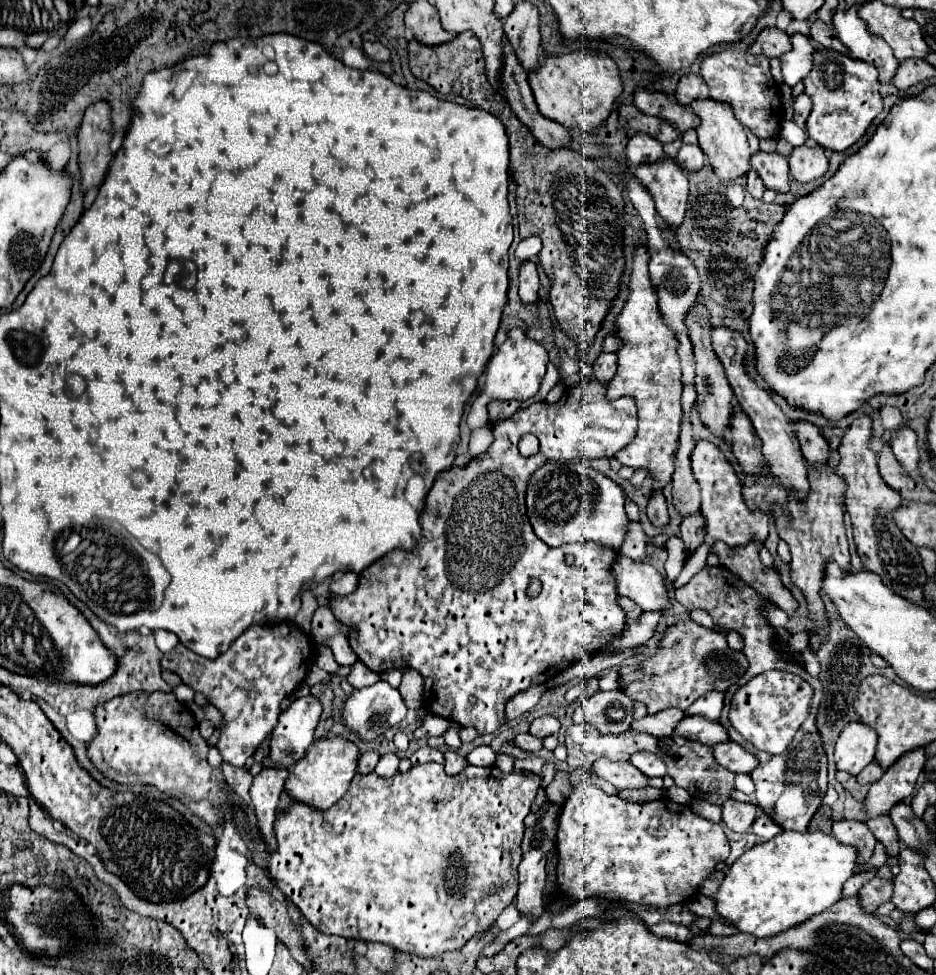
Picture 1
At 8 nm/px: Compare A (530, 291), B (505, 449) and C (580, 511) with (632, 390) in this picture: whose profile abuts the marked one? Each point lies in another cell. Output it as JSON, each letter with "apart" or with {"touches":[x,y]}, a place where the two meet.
{"A":"apart","B":{"touches":[636,414]},"C":"apart"}

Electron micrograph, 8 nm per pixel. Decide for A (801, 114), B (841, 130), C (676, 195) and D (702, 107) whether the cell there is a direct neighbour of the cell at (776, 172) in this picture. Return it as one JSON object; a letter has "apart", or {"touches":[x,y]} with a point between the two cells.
{"A":"apart","B":"apart","C":"apart","D":{"touches":[751,158]}}

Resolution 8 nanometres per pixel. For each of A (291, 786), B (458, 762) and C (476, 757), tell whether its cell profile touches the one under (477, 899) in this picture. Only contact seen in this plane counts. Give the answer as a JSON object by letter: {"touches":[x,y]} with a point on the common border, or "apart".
{"A":{"touches":[332,805]},"B":{"touches":[452,775]},"C":{"touches":[481,766]}}

